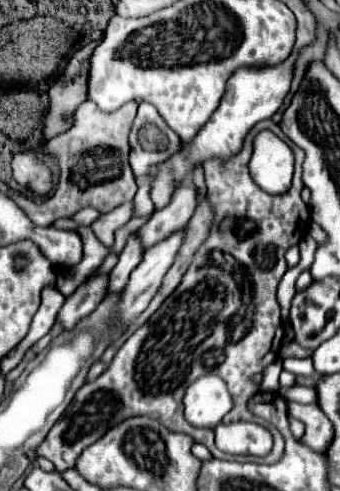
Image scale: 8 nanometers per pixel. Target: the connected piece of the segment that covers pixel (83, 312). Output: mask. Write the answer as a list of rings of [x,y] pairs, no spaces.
[[[107,274],[83,282],[71,296],[65,298],[61,310],[57,312],[55,324],[61,324],[63,330],[73,330],[75,324],[87,318],[97,308],[97,304],[105,298],[103,296],[105,288],[107,288]]]

